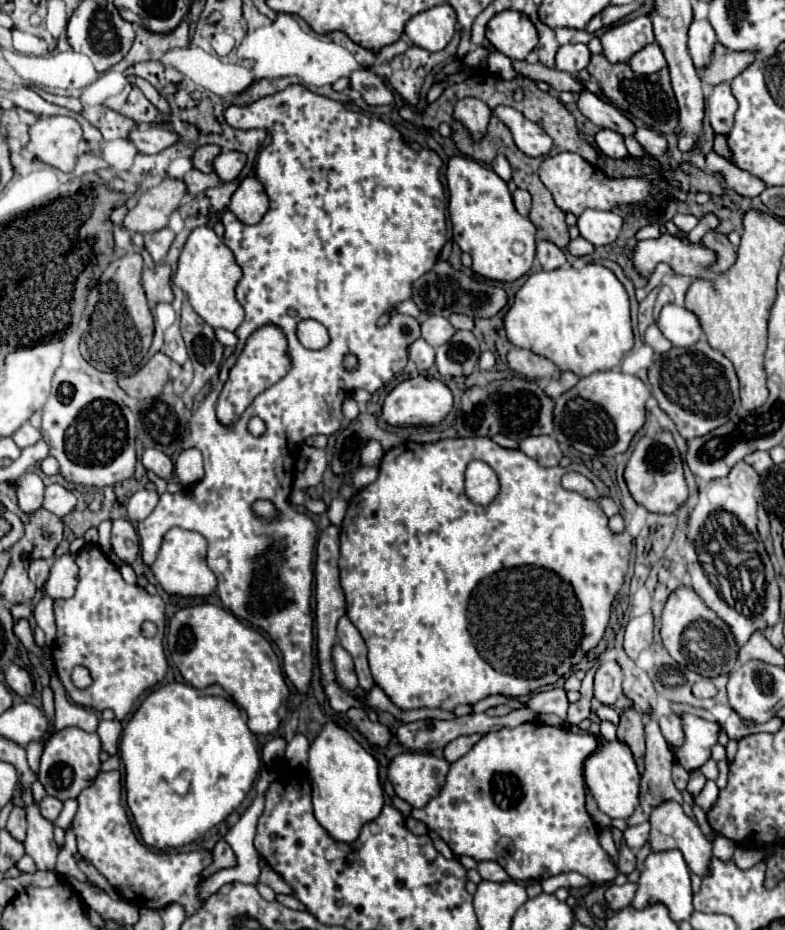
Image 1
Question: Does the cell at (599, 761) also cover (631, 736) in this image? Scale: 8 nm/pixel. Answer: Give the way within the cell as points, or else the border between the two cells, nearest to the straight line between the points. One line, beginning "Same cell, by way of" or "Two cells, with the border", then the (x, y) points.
Two cells, with the border (617, 739), (620, 742), (623, 742), (623, 745), (626, 745), (627, 749), (631, 750), (632, 756), (636, 761), (640, 774)

